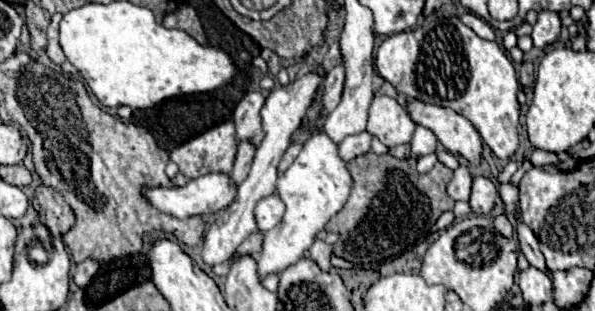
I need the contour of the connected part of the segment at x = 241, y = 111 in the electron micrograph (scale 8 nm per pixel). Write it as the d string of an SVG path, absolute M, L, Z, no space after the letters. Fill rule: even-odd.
M247 92L241 102L235 106L235 128L237 140L251 138L255 146L261 142L261 106L265 104L265 96L261 92Z

